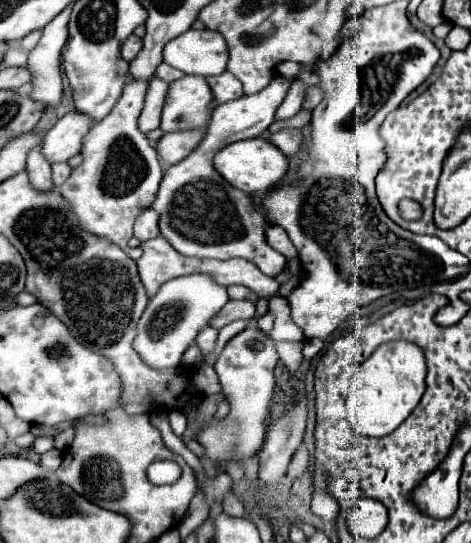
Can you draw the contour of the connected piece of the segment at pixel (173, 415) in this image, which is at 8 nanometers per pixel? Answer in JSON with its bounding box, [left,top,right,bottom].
[168,410,186,436]

